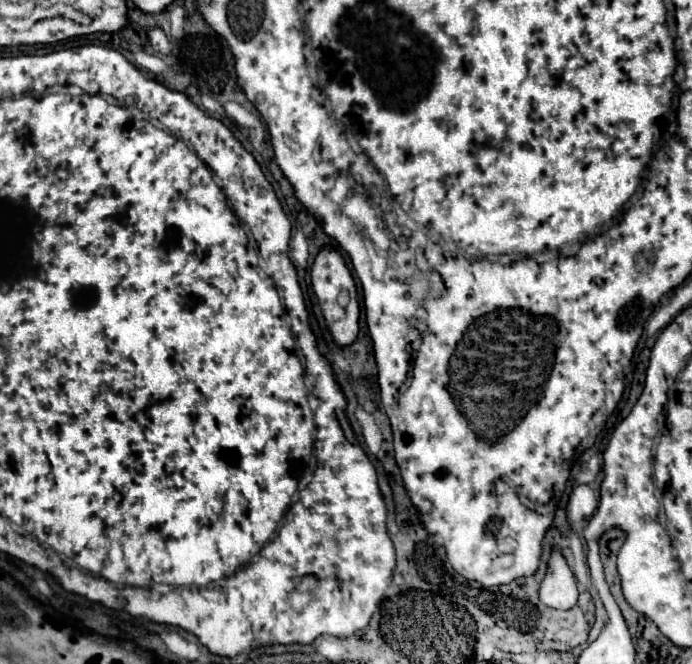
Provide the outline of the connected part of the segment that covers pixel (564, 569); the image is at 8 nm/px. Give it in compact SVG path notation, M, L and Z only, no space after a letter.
M553 552L549 558L549 570L541 582L539 598L545 606L555 610L569 610L577 604L577 584L561 552Z

